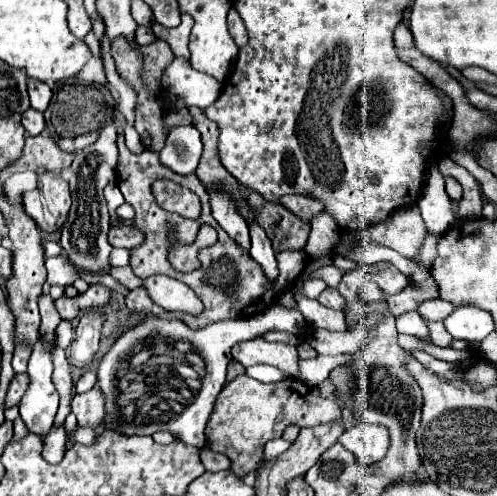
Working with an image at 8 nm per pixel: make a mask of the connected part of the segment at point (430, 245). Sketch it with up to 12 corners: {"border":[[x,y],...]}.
{"border":[[426,236],[416,264],[430,270],[438,236]]}

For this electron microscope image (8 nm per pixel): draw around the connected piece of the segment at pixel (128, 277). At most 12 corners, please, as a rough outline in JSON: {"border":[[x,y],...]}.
{"border":[[130,266],[112,268],[112,274],[118,282],[130,290],[138,288],[142,280],[134,276]]}

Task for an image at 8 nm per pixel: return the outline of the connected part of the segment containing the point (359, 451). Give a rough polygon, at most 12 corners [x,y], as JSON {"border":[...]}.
{"border":[[358,422],[338,442],[362,466],[386,456],[390,434],[378,424]]}

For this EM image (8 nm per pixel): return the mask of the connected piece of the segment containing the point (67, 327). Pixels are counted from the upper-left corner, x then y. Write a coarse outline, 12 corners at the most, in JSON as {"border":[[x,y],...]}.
{"border":[[62,320],[56,328],[58,346],[72,342],[72,322]]}

